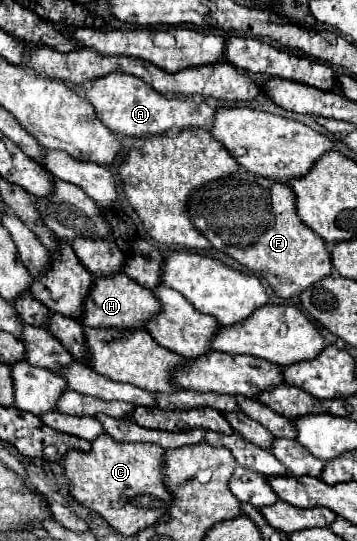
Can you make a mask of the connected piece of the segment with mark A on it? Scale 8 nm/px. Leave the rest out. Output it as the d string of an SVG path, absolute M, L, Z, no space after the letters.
M111 73L93 81L87 91L87 99L95 107L97 117L115 133L125 137L149 137L149 135L167 135L171 131L183 131L191 127L211 127L215 121L215 107L207 101L195 101L191 97L167 97L149 87L143 79L127 73Z

